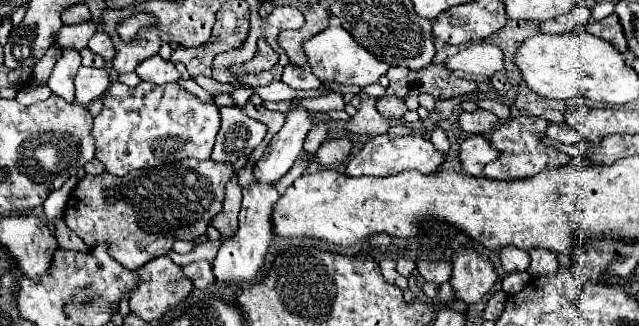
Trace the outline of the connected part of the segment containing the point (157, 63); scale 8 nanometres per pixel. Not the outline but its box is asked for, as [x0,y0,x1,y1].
[137,55,181,83]

